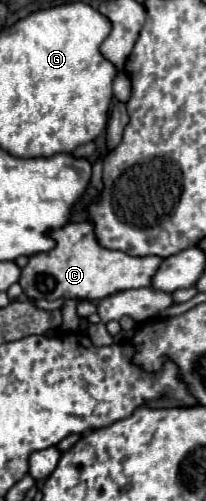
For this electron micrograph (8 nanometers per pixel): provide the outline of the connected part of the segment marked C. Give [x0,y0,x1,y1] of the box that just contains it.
[20,223,162,301]

